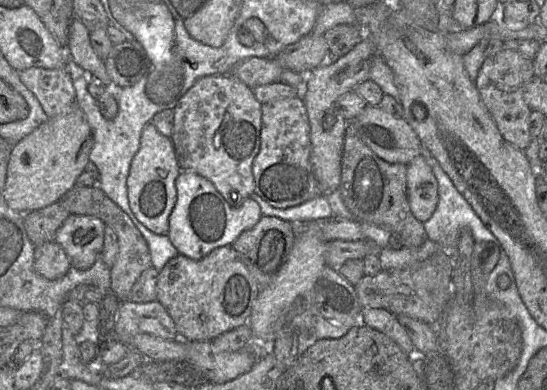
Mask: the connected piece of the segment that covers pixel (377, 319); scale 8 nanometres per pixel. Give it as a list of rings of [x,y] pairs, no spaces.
[[[368,308],[362,310],[360,320],[365,325],[388,336],[411,359],[413,356],[418,355],[406,329],[392,312],[382,308]]]

